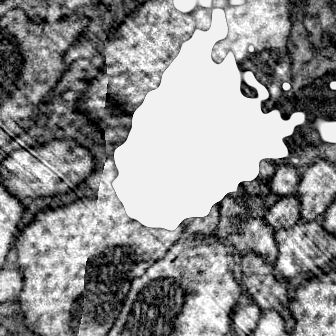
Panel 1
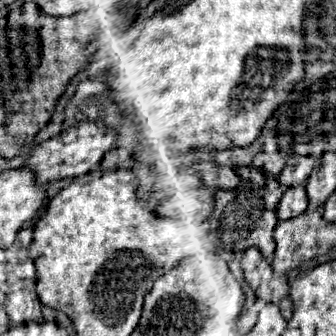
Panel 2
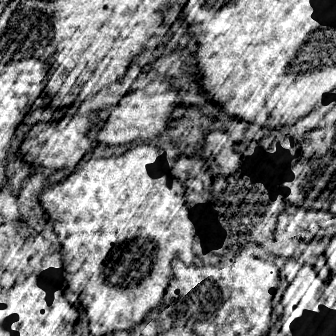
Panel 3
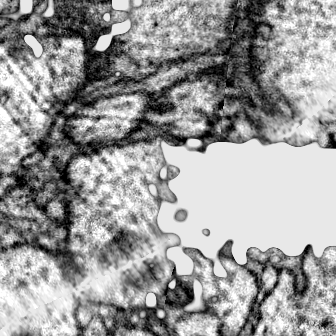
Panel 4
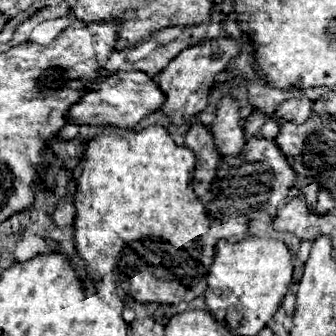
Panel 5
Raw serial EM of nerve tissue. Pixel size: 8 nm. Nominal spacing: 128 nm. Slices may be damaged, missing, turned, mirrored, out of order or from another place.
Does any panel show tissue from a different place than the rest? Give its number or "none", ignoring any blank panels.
none

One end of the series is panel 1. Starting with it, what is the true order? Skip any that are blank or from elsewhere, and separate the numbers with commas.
1, 2, 3, 4, 5

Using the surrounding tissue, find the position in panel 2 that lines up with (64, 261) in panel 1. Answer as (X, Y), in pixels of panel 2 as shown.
(65, 251)

